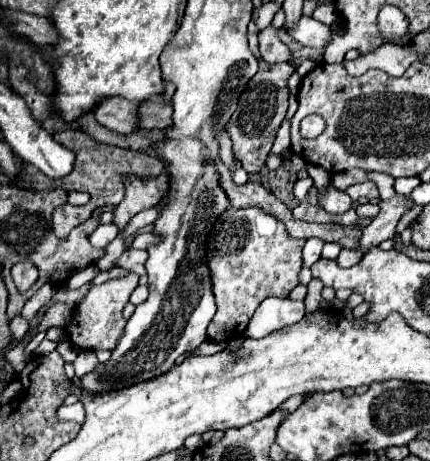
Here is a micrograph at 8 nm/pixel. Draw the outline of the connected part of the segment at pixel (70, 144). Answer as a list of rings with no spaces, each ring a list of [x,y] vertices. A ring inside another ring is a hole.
[[[71,129],[71,133],[55,133],[53,139],[75,153],[73,171],[69,175],[61,177],[61,179],[49,179],[49,177],[41,175],[41,171],[37,171],[37,167],[25,165],[25,175],[29,175],[29,179],[33,179],[33,183],[29,183],[29,189],[33,189],[33,191],[65,189],[65,191],[85,191],[85,193],[91,195],[91,202],[87,204],[87,207],[75,208],[75,212],[64,212],[64,208],[53,212],[53,232],[59,239],[67,238],[74,227],[91,217],[94,209],[106,205],[119,205],[123,195],[125,195],[125,183],[121,183],[121,179],[125,175],[137,175],[141,179],[151,179],[151,177],[161,175],[163,169],[165,169],[163,163],[157,157],[145,155],[143,151],[119,149],[119,147],[113,147],[113,145],[97,143],[79,129]]]

